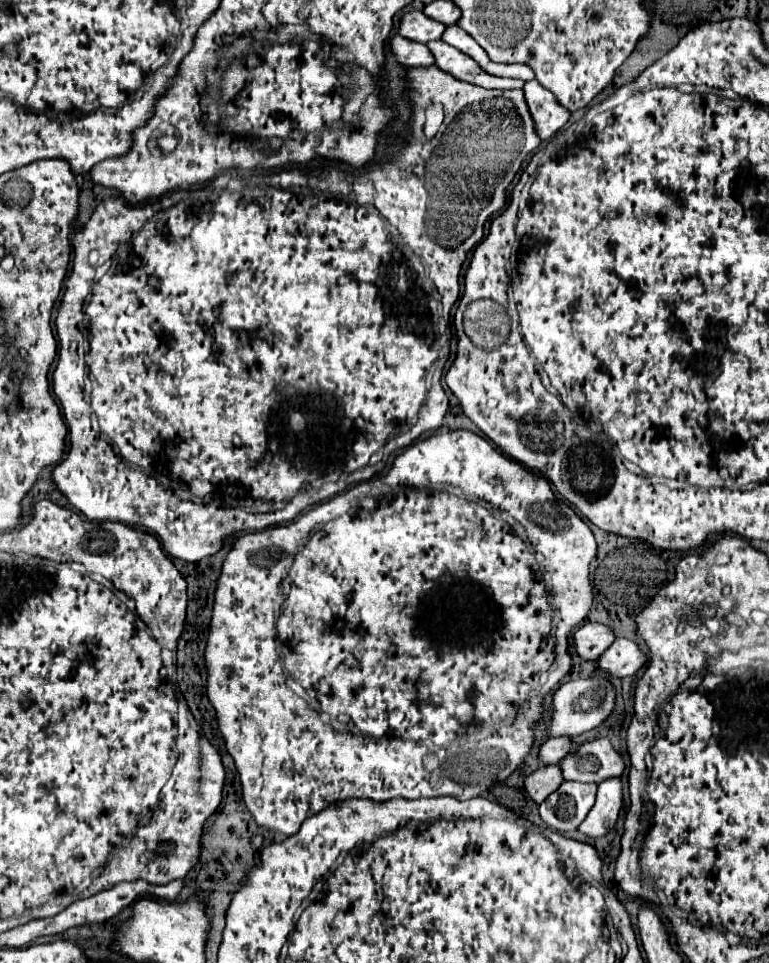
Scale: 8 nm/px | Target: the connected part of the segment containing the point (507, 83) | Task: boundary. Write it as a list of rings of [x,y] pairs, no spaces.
[[[443,41],[427,43],[427,47],[435,57],[435,65],[441,71],[453,75],[455,79],[461,79],[485,89],[521,89],[525,85],[519,79],[501,79],[495,75],[487,75],[485,71],[481,71],[481,67],[477,67],[473,59],[469,59],[465,53],[449,47]]]

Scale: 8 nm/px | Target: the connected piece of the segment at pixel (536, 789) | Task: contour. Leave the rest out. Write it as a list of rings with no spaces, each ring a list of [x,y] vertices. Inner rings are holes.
[[[559,765],[539,767],[531,775],[525,777],[525,793],[539,805],[543,803],[559,785],[563,783]]]

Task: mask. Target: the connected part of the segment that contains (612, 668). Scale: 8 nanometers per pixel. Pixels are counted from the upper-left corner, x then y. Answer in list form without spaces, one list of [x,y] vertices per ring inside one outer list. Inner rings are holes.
[[[615,639],[613,645],[597,659],[595,671],[611,677],[633,677],[645,663],[647,657],[635,641]]]

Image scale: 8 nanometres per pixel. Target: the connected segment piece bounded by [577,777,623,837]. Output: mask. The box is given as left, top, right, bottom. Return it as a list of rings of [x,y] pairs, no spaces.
[[[605,779],[599,787],[597,787],[597,801],[591,807],[589,815],[585,817],[585,821],[577,827],[577,831],[581,831],[587,837],[601,837],[605,833],[609,833],[619,817],[623,805],[623,797],[621,797],[621,779]]]

